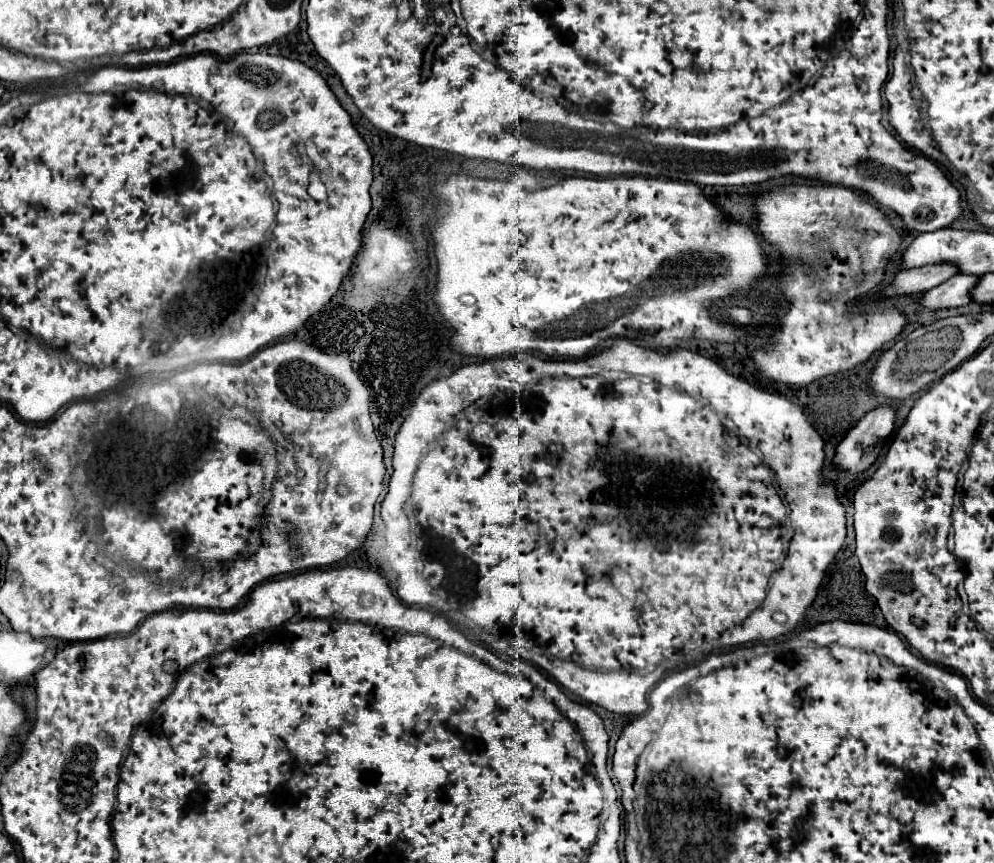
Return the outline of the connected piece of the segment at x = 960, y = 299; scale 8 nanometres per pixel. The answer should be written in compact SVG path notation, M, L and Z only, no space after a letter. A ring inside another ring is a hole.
M955 275L953 279L931 289L923 297L923 305L929 309L949 309L969 305L973 301L973 287L977 287L977 275Z

